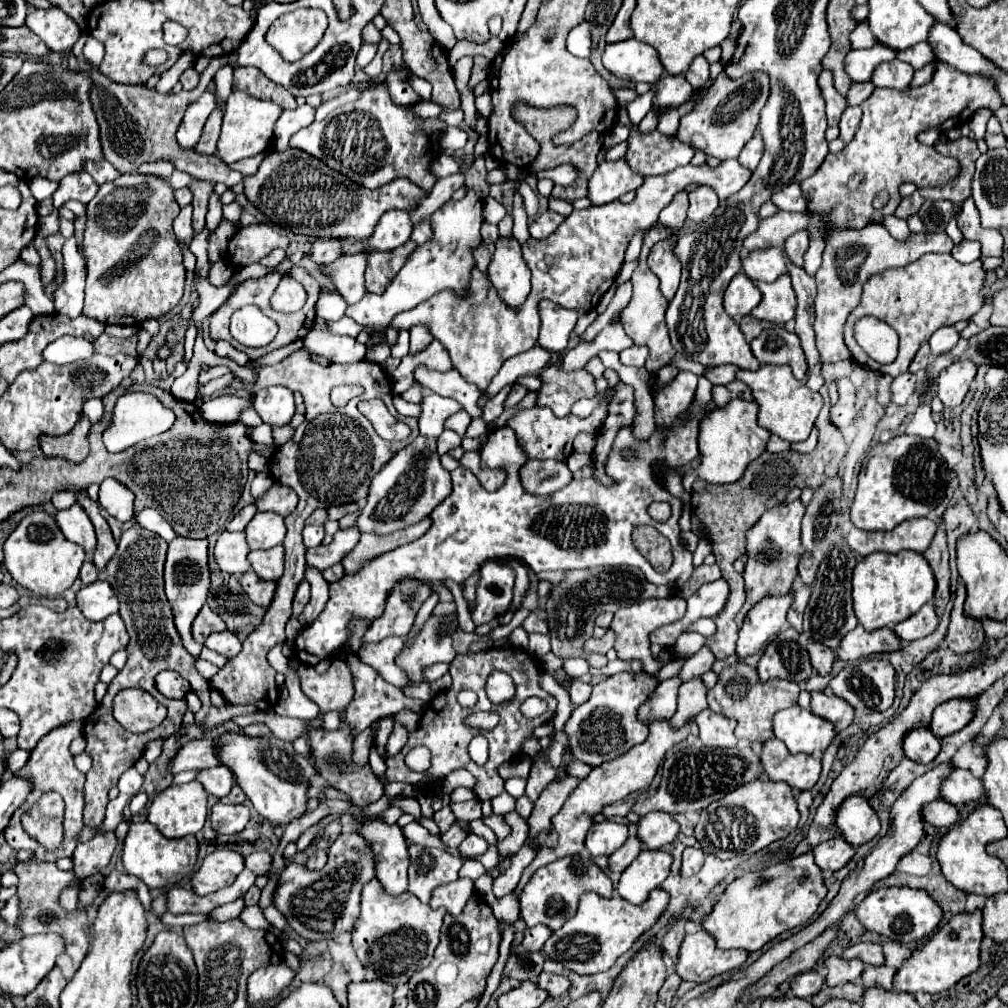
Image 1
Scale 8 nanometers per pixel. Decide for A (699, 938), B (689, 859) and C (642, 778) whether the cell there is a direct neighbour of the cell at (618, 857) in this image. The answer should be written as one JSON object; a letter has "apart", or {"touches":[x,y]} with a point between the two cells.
{"A":"apart","B":"apart","C":"apart"}

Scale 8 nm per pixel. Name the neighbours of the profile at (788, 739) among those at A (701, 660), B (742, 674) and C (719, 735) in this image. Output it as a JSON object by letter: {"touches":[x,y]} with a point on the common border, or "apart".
{"A":"apart","B":{"touches":[775,714]},"C":"apart"}

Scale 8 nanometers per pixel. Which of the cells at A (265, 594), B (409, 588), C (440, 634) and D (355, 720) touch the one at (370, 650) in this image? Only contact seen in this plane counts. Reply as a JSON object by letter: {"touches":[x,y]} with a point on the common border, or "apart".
{"A":"apart","B":{"touches":[384,637]},"C":{"touches":[398,666]},"D":{"touches":[377,672]}}

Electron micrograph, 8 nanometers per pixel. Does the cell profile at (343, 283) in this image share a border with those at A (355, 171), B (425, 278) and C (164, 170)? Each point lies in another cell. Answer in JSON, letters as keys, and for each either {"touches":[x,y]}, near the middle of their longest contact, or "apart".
{"A":"apart","B":{"touches":[358,302]},"C":"apart"}

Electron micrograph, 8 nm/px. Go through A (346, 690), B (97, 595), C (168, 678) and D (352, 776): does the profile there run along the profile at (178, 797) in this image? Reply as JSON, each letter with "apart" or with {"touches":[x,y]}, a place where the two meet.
{"A":"apart","B":"apart","C":"apart","D":"apart"}

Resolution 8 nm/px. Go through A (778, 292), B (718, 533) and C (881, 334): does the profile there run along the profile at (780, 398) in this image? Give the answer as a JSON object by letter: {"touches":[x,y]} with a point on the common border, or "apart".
{"A":"apart","B":{"touches":[822,401]},"C":"apart"}

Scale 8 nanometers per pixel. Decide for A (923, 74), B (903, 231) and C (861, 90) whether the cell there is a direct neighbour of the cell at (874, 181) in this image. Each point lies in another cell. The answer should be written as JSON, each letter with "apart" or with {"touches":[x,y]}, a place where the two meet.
{"A":{"touches":[927,81]},"B":{"touches":[886,215]},"C":{"touches":[867,97]}}

